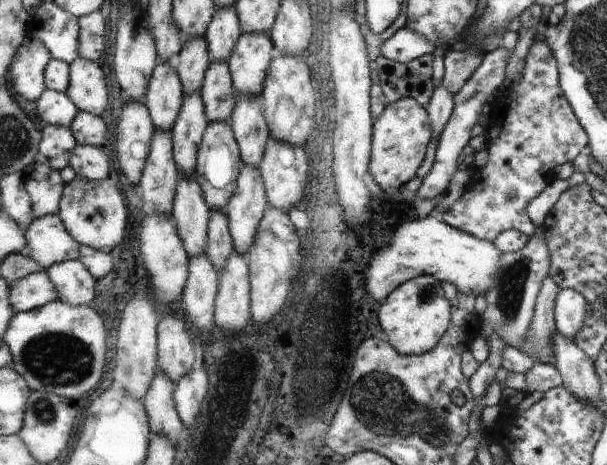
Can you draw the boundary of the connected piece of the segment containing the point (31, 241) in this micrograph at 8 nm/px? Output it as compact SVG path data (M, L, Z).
M58 213L37 217L30 227L23 230L28 238L28 256L41 265L43 272L46 272L51 265L63 263L63 261L76 260L80 256L79 242L68 232L64 221L61 221Z

